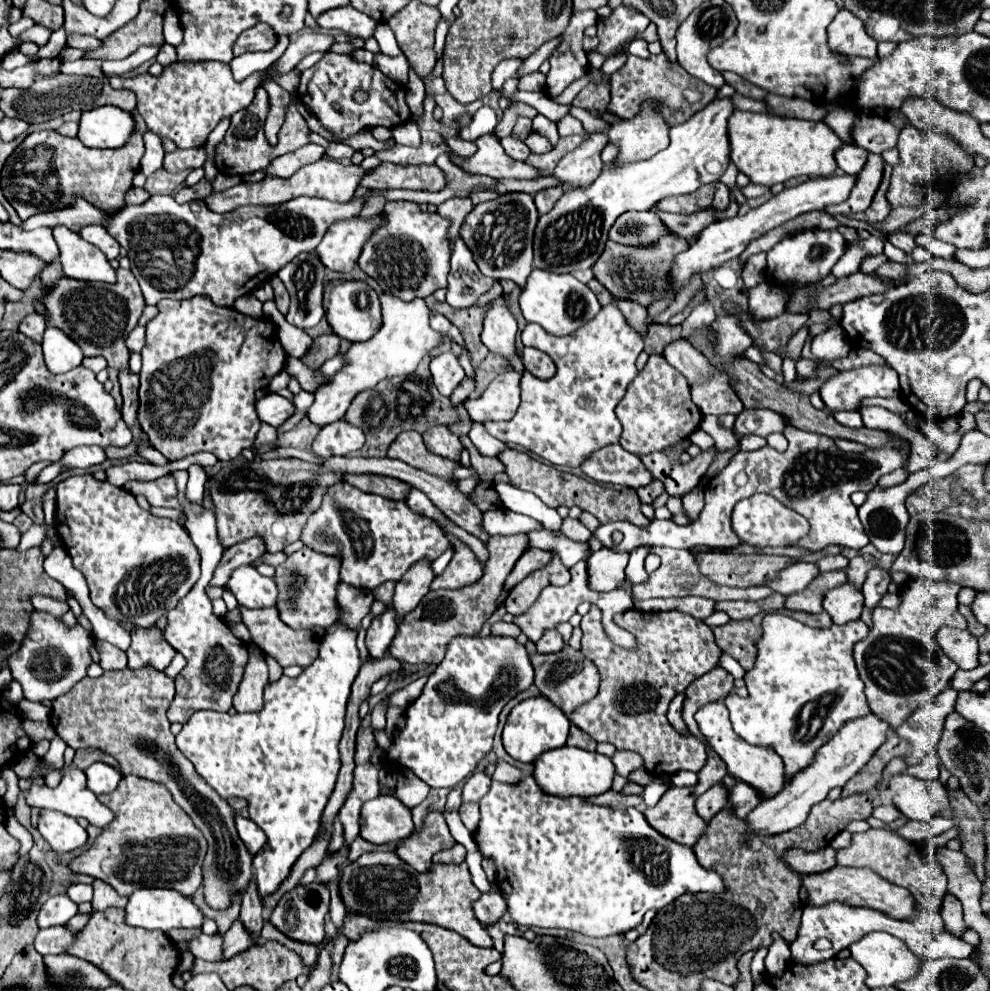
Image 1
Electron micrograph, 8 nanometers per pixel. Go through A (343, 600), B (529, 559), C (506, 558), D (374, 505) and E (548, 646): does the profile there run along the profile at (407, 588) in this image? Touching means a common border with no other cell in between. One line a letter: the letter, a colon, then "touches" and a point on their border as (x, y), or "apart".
A: apart
B: apart
C: touches (418, 604)
D: touches (412, 564)
E: apart

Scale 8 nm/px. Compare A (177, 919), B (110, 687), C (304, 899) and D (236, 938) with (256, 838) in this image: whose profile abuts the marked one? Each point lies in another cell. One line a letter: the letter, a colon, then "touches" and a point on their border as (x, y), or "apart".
A: apart
B: touches (239, 836)
C: apart
D: apart

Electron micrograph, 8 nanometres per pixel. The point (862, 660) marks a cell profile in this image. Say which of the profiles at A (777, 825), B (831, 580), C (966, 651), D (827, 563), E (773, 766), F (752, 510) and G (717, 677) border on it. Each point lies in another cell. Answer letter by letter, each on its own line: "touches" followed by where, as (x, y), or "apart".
A: touches (880, 718)
B: apart
C: touches (941, 647)
D: apart
E: apart
F: apart
G: apart

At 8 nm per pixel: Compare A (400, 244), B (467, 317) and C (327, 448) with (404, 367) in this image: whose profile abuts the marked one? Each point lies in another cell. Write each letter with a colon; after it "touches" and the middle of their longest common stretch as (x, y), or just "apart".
A: touches (401, 299)
B: touches (427, 305)
C: touches (332, 422)

